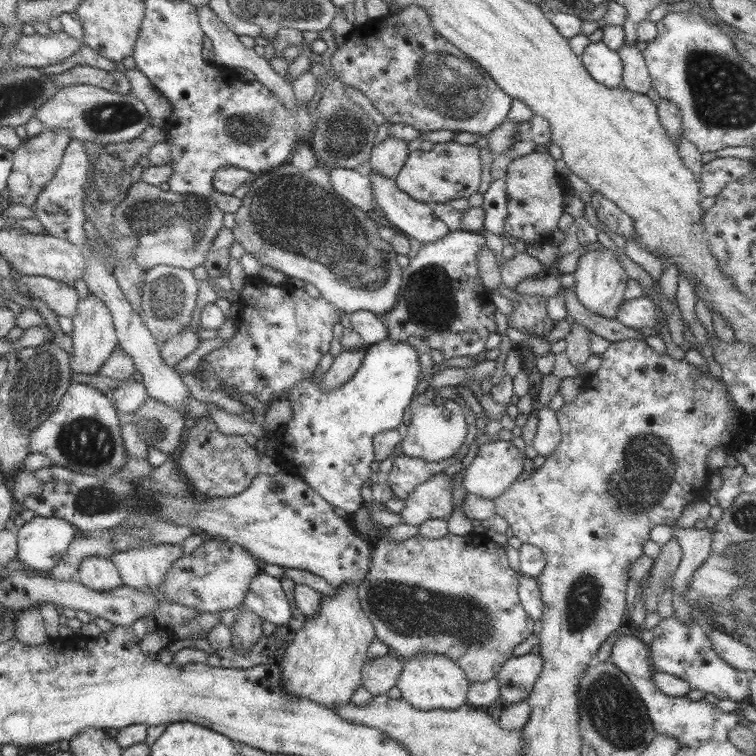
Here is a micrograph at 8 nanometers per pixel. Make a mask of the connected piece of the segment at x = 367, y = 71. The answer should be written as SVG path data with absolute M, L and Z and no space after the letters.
M415 5L390 11L386 17L371 19L355 28L330 57L334 74L341 84L348 84L364 95L374 110L390 124L407 124L420 132L450 130L487 136L510 111L513 101L503 92L475 59L447 42L431 27L430 16Z

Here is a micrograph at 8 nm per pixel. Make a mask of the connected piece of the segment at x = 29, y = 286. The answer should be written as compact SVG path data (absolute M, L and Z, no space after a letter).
M12 267L11 274L19 294L40 298L57 316L72 317L75 314L80 300L70 284L46 276L27 276Z

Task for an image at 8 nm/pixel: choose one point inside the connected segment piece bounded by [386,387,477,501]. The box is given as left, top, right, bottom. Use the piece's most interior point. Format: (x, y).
(406, 474)

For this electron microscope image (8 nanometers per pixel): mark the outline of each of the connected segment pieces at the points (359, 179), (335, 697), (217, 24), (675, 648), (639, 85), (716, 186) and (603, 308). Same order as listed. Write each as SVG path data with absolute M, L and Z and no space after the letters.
M339 167L329 169L328 177L334 192L353 206L360 208L364 213L377 209L367 175L360 174L355 169Z
M339 586L332 595L320 596L318 611L313 616L307 617L304 620L303 626L297 630L291 642L286 646L285 650L283 650L284 653L278 666L282 671L284 693L289 693L296 697L305 697L311 699L311 702L319 703L321 706L332 706L333 708L335 705L340 705L349 701L349 697L353 694L353 690L361 686L361 670L363 666L365 666L365 648L367 648L367 644L373 640L373 626L365 611L363 611L360 600L357 600L357 595L358 594L355 594L355 588L353 588L353 586Z
M206 5L199 6L197 10L197 19L200 30L204 33L209 40L211 40L212 53L214 56L214 61L217 65L222 68L236 69L236 68L246 68L249 72L252 72L255 76L255 81L262 83L264 87L267 88L271 94L275 95L275 98L279 99L279 102L283 103L287 110L295 112L297 110L297 102L293 95L293 89L289 82L283 81L283 78L279 76L270 66L267 61L266 56L259 56L253 51L253 49L244 48L241 43L239 43L238 37L230 32L224 25L223 22L219 21L213 11L211 11Z
M673 616L661 618L652 632L655 636L651 642L651 656L655 670L676 676L686 682L690 690L713 694L718 700L747 700L748 676L745 676L745 672L735 672L734 667L719 656L711 639L694 620L689 619L684 623Z
M625 43L617 51L624 64L622 88L635 94L645 95L653 88L653 81L647 70L643 52L637 49L636 44Z
M716 156L706 162L700 170L700 190L703 196L717 196L728 182L737 180L753 170L748 160Z
M604 247L593 251L587 250L584 255L579 257L576 269L572 273L575 281L571 288L575 290L576 299L587 310L601 317L615 318L618 306L623 302L622 298L629 280L615 254Z

